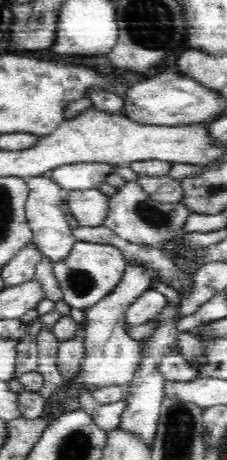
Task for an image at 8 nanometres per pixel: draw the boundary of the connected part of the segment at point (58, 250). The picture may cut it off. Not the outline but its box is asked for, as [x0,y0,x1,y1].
[24,172,76,263]

